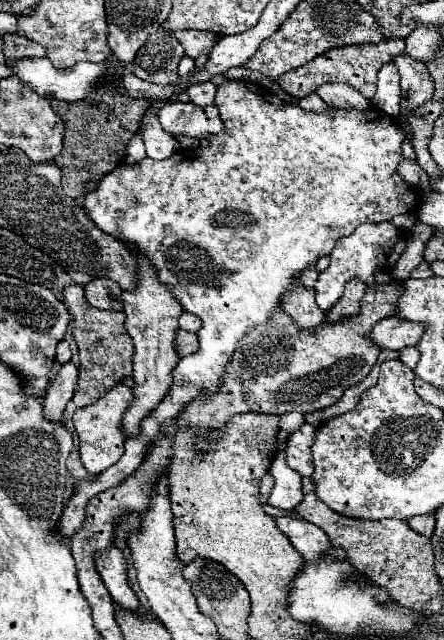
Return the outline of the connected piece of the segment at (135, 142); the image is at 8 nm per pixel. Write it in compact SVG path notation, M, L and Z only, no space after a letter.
M133 136L127 144L127 156L125 156L125 162L123 166L135 166L139 160L145 158L145 146L143 146L143 140L139 136Z

